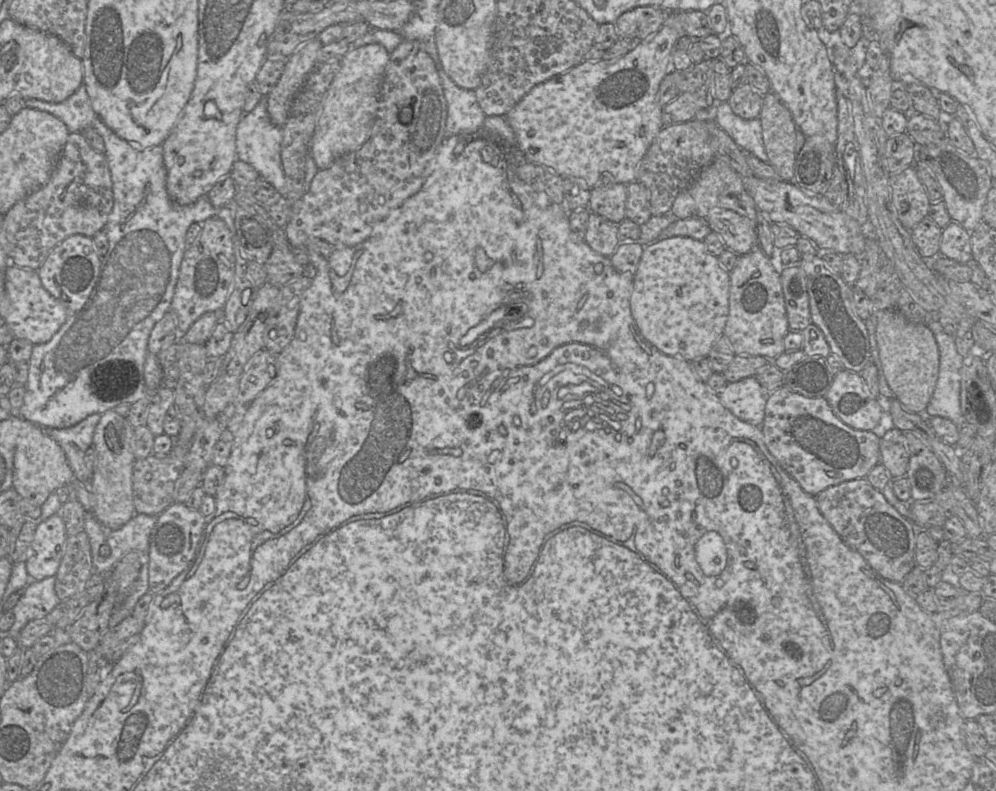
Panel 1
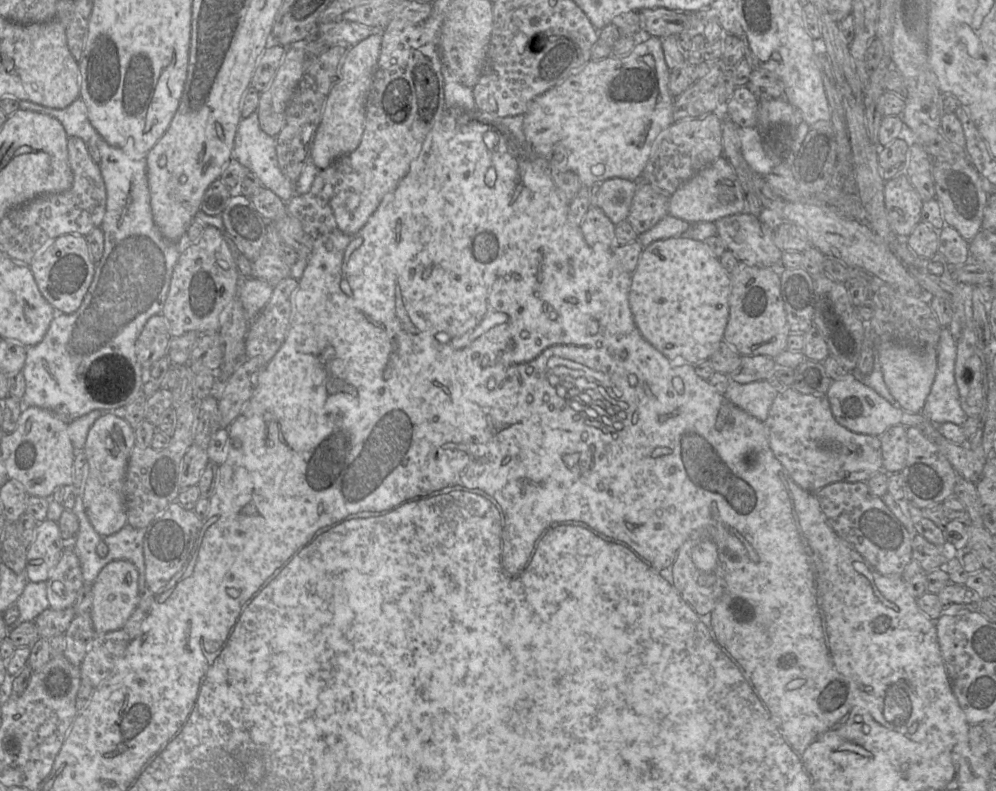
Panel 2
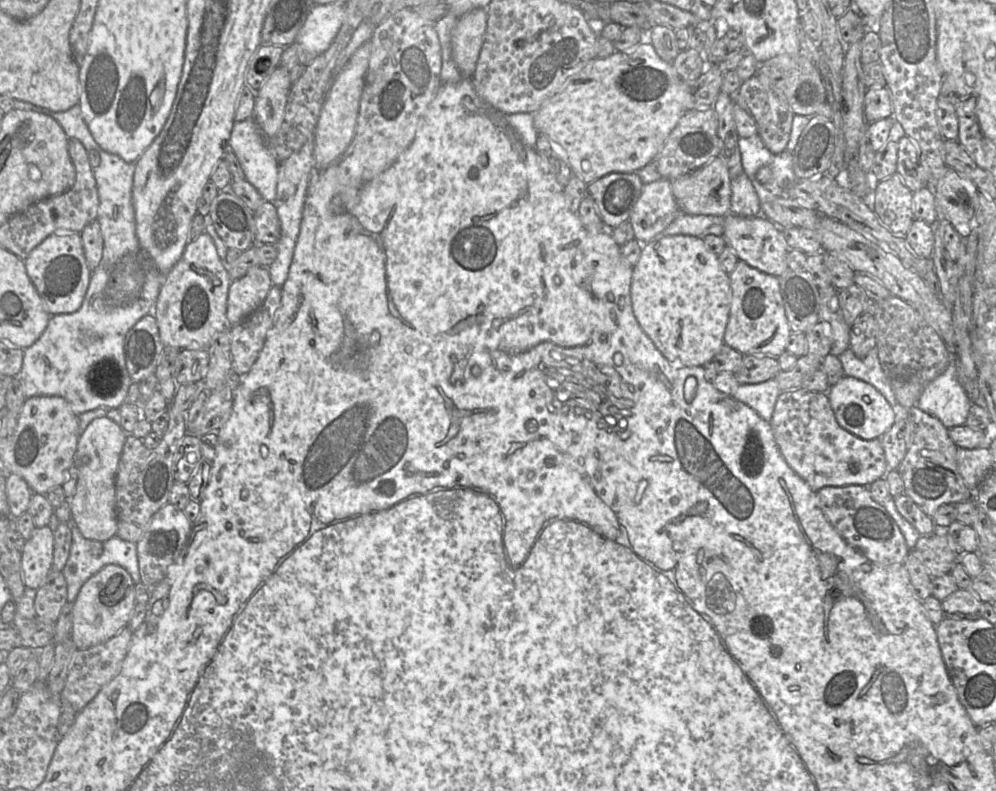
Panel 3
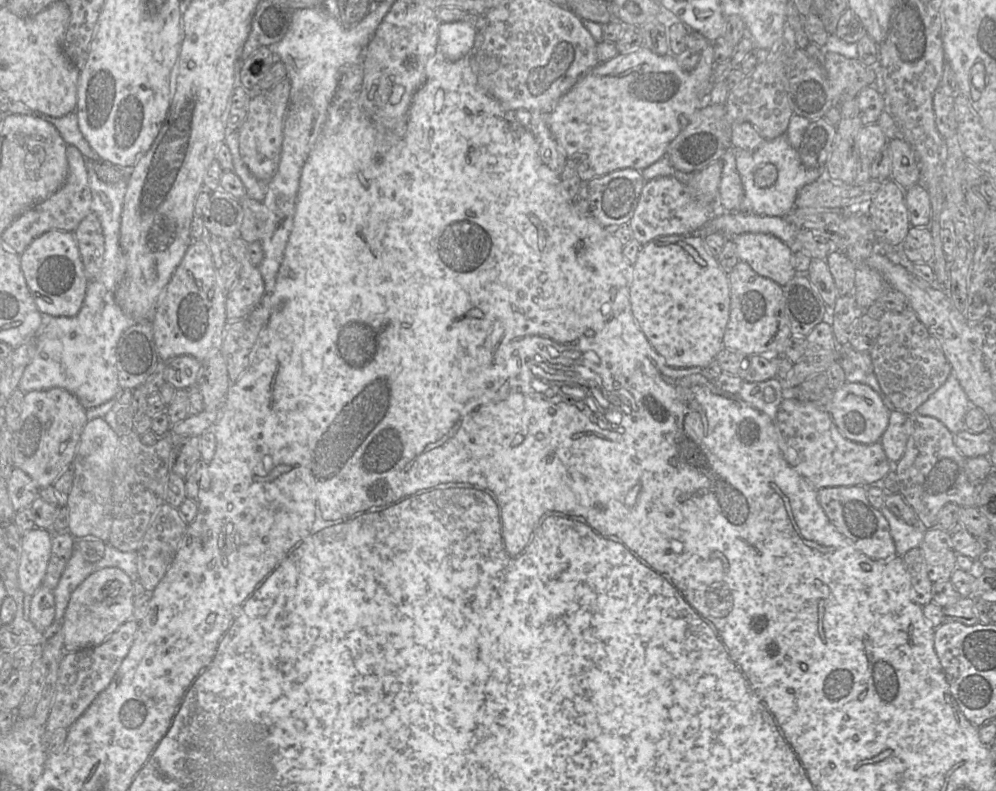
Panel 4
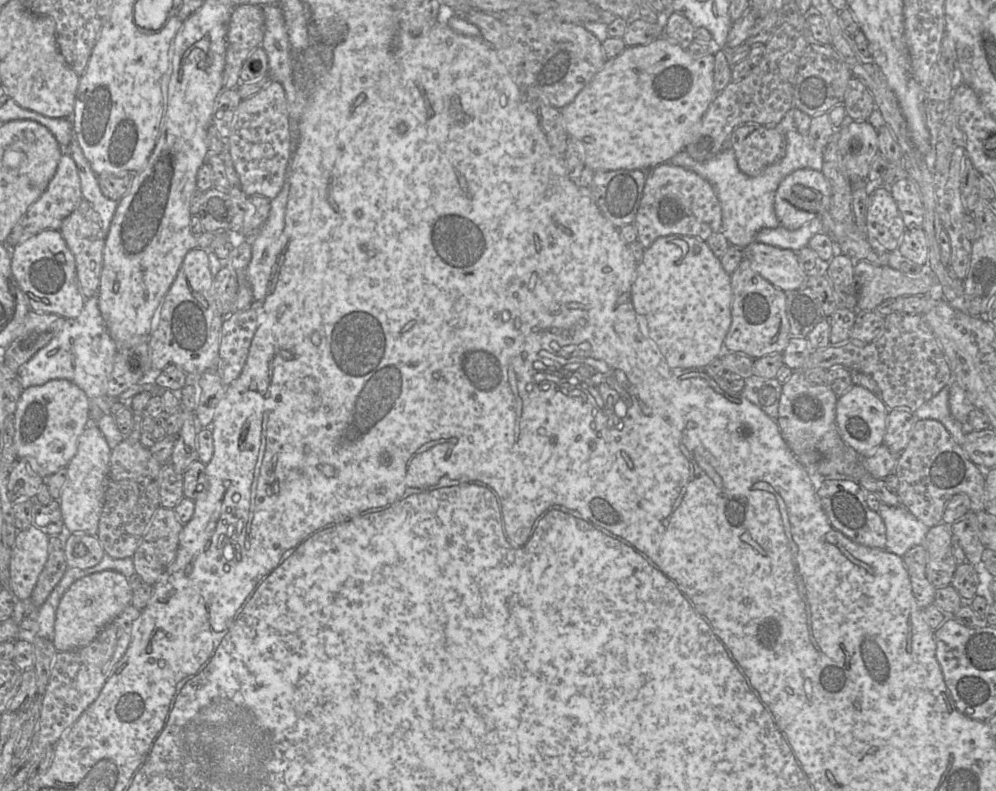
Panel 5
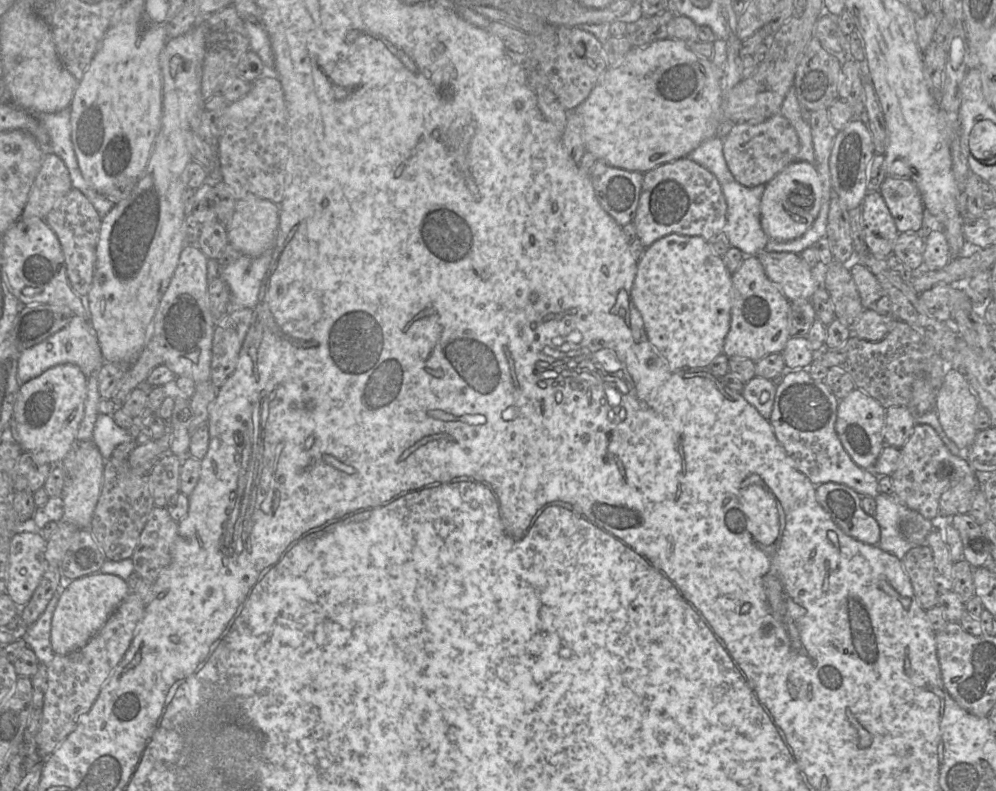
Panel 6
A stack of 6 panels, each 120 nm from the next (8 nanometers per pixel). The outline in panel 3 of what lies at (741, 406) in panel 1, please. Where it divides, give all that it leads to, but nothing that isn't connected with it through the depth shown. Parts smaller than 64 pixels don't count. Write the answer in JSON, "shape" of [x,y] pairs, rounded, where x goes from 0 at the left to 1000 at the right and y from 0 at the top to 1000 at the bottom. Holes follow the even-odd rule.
{"shape":[[[778,480],[764,484],[742,485],[737,504],[759,521],[768,532],[774,534],[784,493]]]}

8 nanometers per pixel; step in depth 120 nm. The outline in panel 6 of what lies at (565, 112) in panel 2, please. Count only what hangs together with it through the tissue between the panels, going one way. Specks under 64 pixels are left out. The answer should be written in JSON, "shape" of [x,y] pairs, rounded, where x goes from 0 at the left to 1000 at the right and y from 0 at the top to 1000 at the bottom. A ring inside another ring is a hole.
{"shape":[[[675,48],[659,51],[643,59],[635,59],[618,83],[610,83],[590,125],[576,139],[581,140],[584,147],[585,176],[588,190],[595,193],[599,201],[605,202],[612,209],[644,219],[649,219],[667,206],[691,197],[695,190],[708,177],[720,173],[720,162],[726,152],[724,150],[725,115],[723,109],[726,92],[718,86],[714,75],[699,70],[687,53]]]}

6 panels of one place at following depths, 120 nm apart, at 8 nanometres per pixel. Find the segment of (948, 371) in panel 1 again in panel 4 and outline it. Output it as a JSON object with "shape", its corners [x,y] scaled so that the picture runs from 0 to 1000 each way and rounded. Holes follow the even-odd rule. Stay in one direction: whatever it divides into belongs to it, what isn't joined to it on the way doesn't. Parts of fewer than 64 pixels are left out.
{"shape":[[[956,468],[950,482],[921,516],[920,521],[942,530],[954,546],[960,549],[970,542],[969,526],[976,513],[978,512]]]}

